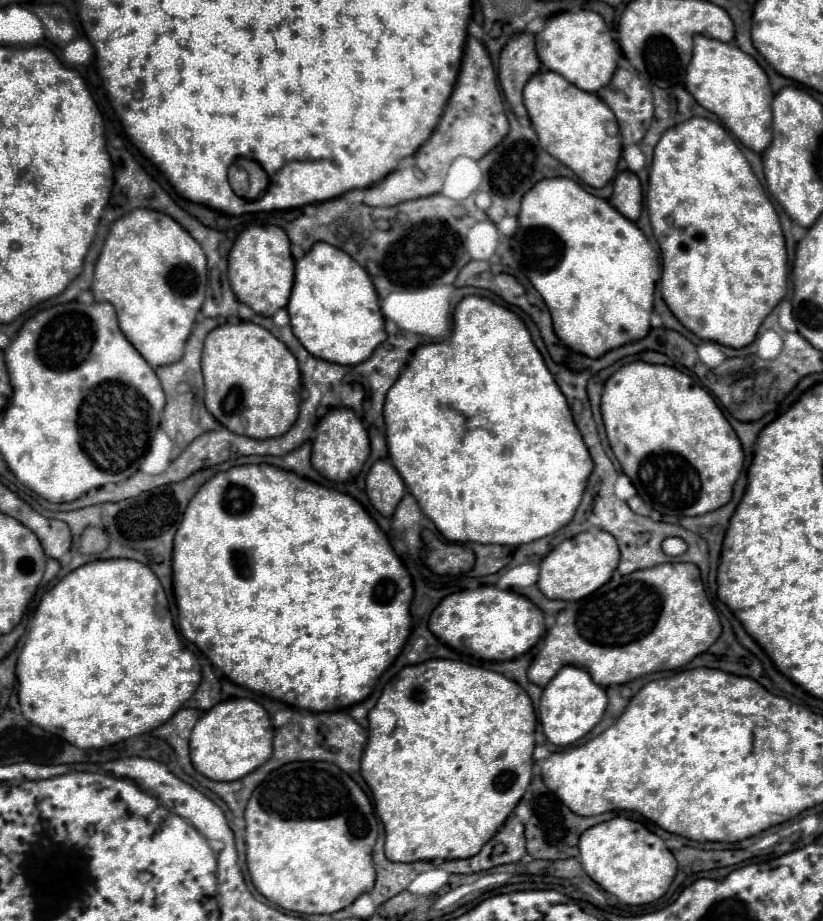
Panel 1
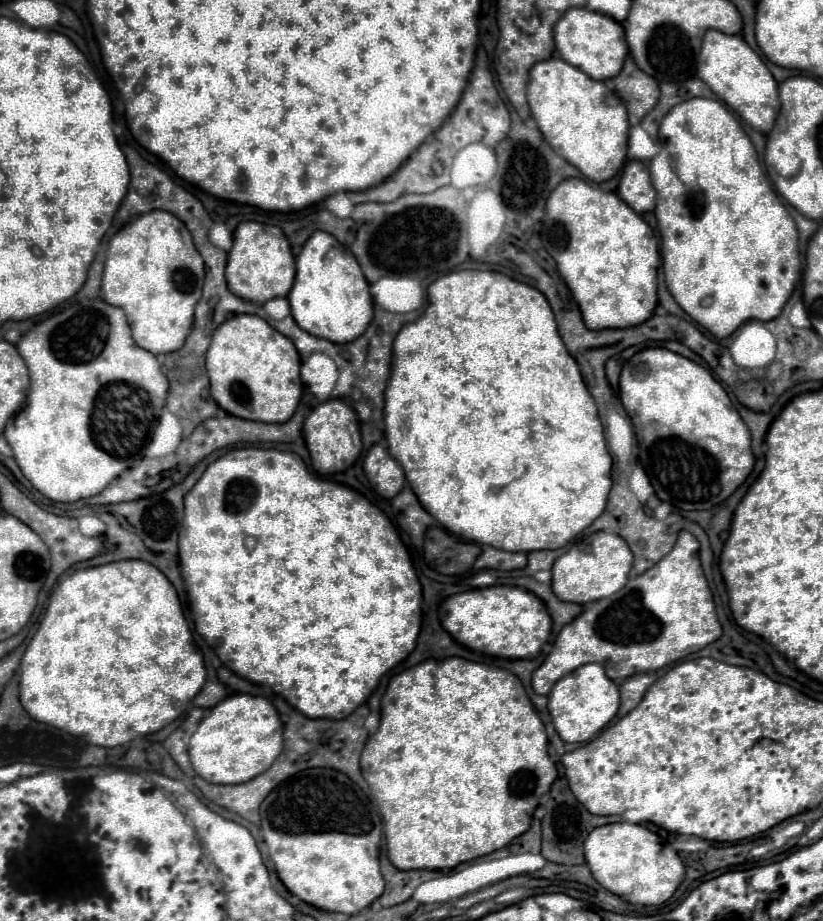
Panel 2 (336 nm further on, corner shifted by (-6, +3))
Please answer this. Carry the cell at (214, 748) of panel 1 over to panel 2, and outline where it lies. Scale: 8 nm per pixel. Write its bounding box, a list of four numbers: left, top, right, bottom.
[189,693,283,785]

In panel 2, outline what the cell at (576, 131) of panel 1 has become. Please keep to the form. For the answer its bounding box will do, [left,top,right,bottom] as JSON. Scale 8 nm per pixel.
[527,57,629,183]

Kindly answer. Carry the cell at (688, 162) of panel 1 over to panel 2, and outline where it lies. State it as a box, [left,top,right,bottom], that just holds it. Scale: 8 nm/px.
[649,97,800,339]

